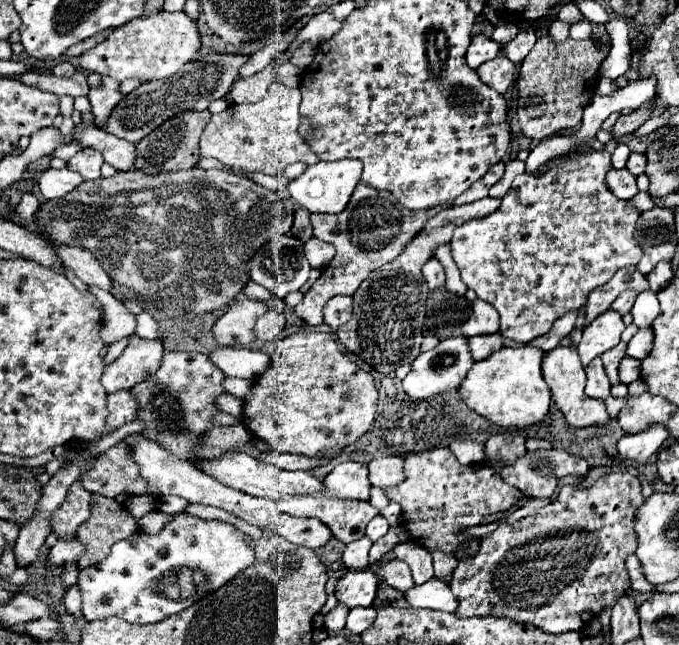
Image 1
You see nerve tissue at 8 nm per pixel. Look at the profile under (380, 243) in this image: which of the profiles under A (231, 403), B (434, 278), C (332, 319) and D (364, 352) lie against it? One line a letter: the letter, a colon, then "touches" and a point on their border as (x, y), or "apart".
A: apart
B: apart
C: touches (330, 298)
D: touches (400, 251)

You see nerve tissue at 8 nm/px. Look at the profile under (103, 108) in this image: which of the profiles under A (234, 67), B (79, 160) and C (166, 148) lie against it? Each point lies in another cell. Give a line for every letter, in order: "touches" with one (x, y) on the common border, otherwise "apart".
A: touches (112, 111)
B: apart
C: apart

